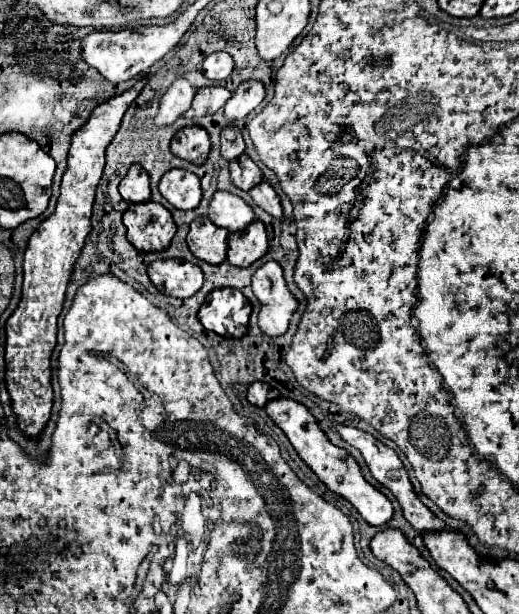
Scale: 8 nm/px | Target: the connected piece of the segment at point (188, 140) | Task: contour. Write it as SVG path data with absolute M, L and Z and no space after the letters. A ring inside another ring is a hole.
M197 125L179 129L171 141L173 155L191 163L205 163L209 149L211 149L209 135L203 127L197 127Z

